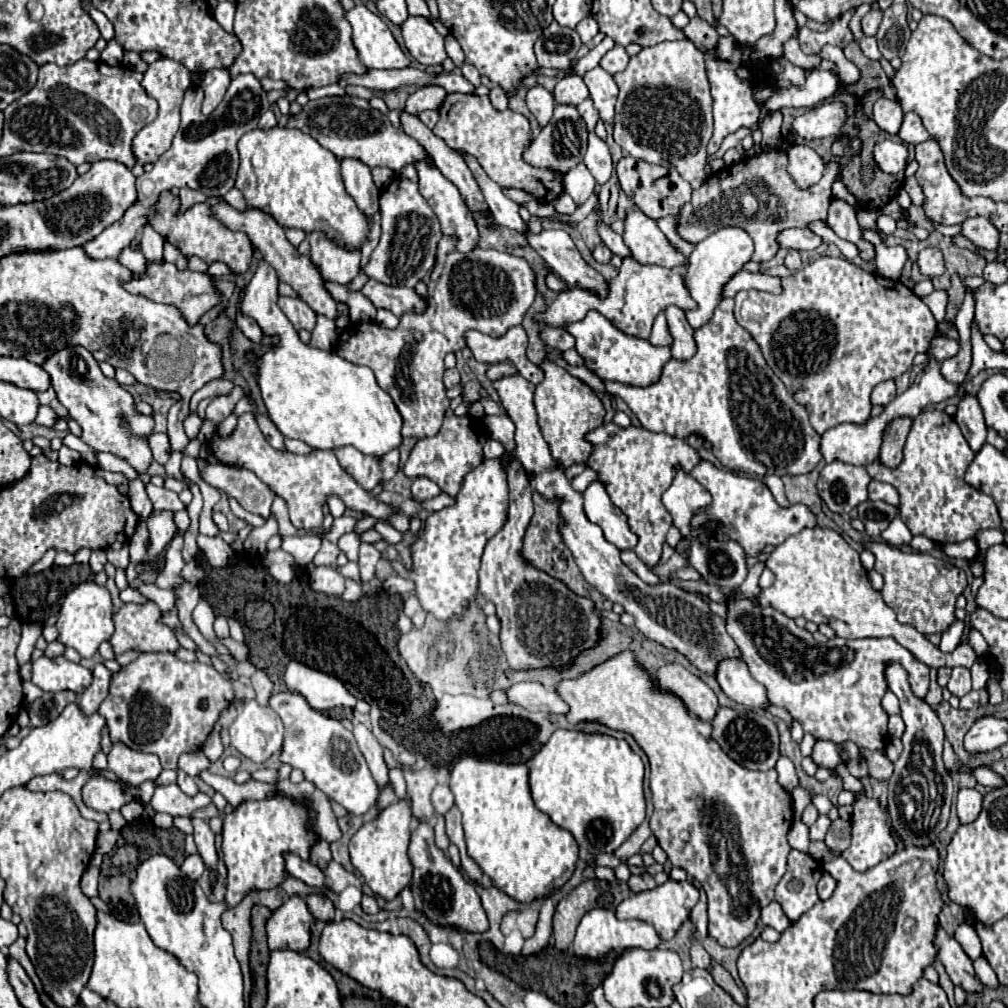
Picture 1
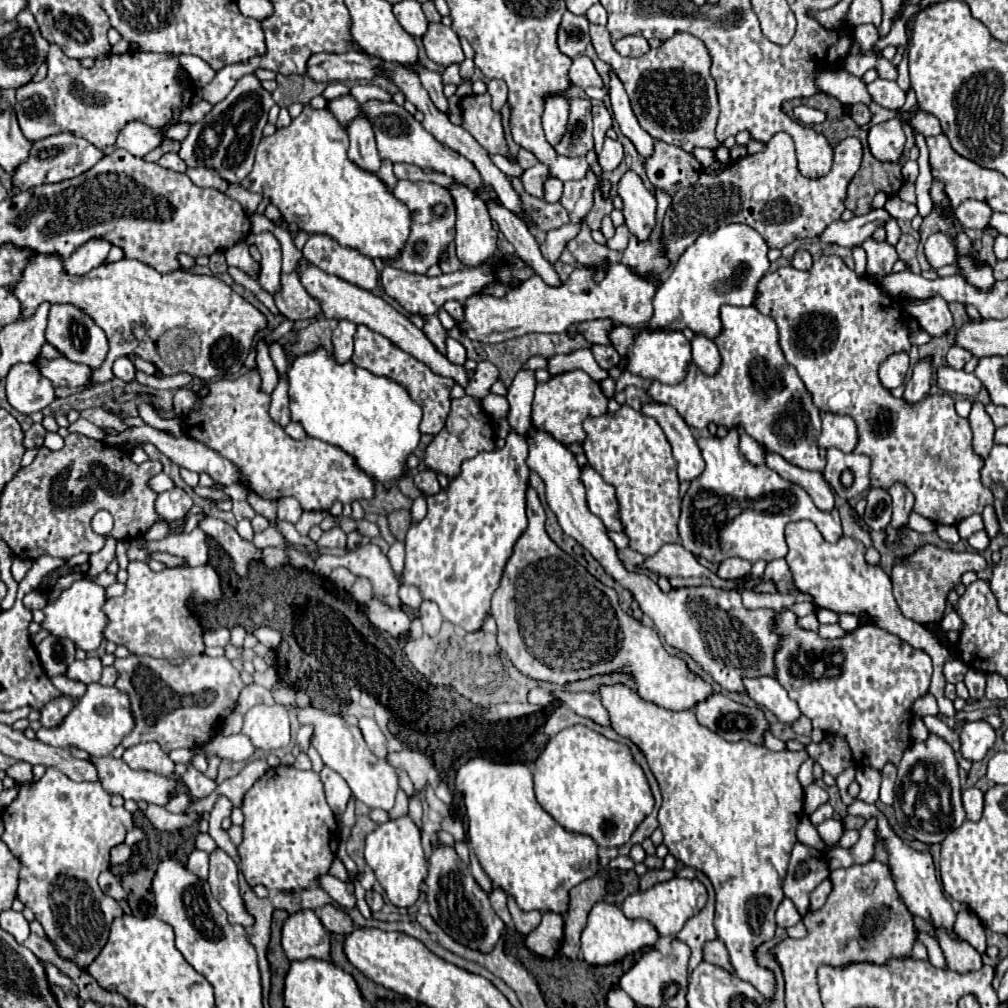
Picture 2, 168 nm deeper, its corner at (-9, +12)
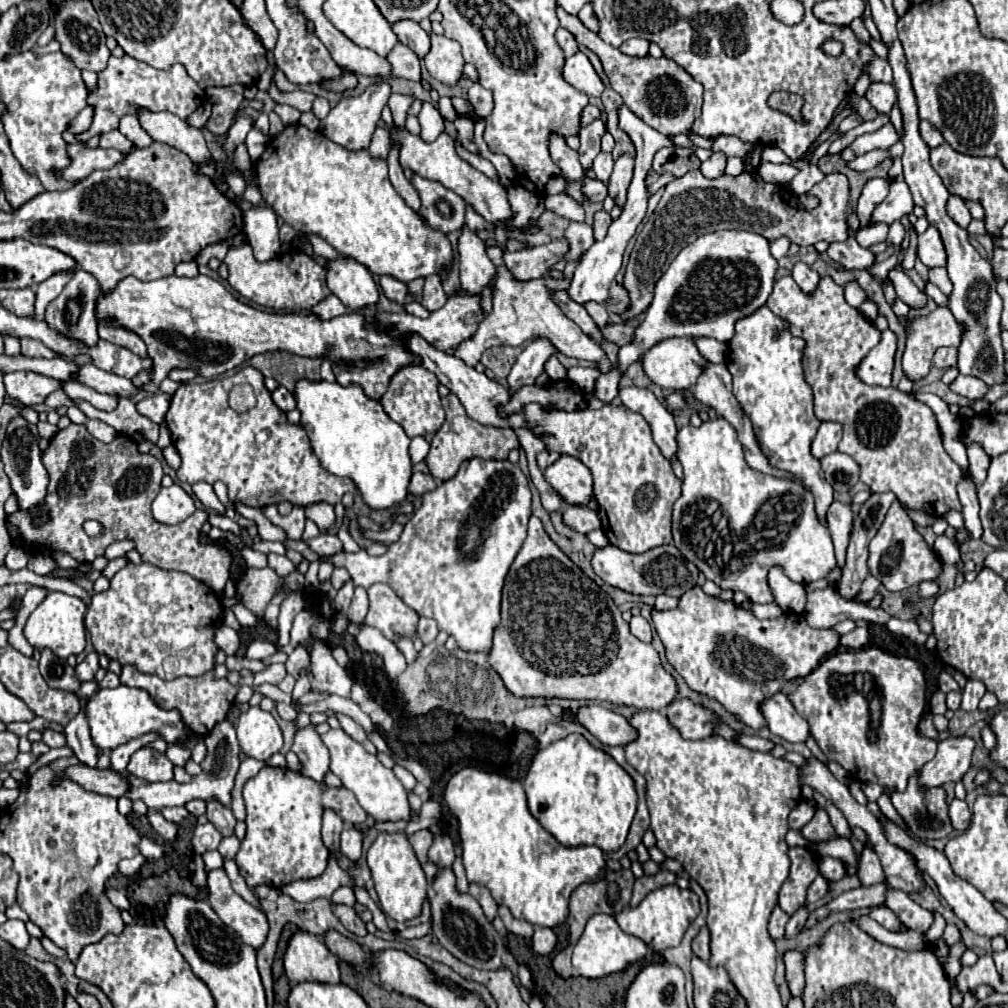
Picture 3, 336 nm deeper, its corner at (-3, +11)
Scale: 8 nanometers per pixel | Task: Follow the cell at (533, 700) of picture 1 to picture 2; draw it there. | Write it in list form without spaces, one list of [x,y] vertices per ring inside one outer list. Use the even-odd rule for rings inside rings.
[[[556,690],[552,692],[554,700],[560,700],[564,704],[568,704],[570,710],[574,710],[578,716],[586,716],[592,718],[596,724],[608,726],[608,712],[602,706],[600,698],[596,694],[590,692],[566,692],[566,690]]]

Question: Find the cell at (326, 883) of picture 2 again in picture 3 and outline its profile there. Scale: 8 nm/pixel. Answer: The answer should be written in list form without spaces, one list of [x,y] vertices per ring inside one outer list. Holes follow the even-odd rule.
[[[334,905],[334,915],[340,919],[340,923],[354,935],[364,937],[366,935],[366,925],[360,921],[360,917],[356,915],[356,911],[352,907],[346,905]]]

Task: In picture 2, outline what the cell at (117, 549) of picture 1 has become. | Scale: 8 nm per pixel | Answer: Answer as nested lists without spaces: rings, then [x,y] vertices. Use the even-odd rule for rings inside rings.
[[[130,562],[126,592],[120,598],[108,598],[102,608],[110,618],[104,638],[118,646],[126,646],[132,654],[162,656],[180,664],[186,656],[204,652],[202,628],[188,610],[188,600],[194,598],[196,604],[206,600],[218,602],[220,596],[220,578],[210,564],[198,568],[166,568],[156,574],[146,562]]]

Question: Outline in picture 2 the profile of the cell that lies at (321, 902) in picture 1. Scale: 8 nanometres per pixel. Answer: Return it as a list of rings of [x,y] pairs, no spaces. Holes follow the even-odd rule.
[[[326,904],[324,908],[320,908],[318,916],[320,916],[324,928],[330,930],[330,932],[348,934],[348,932],[352,932],[352,928],[354,928],[350,916],[348,916],[342,908],[336,908],[336,906],[332,906],[332,904]]]

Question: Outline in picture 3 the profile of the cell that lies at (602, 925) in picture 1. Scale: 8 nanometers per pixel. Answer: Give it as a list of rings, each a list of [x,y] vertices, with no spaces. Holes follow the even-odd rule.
[[[594,915],[588,919],[588,925],[580,937],[580,941],[576,943],[574,947],[574,953],[572,953],[572,965],[574,965],[574,971],[586,979],[600,979],[600,977],[606,977],[610,973],[618,973],[618,971],[624,971],[630,963],[636,963],[636,961],[642,961],[644,955],[646,955],[648,947],[644,941],[640,941],[638,937],[632,937],[632,935],[626,935],[614,917],[610,915]]]

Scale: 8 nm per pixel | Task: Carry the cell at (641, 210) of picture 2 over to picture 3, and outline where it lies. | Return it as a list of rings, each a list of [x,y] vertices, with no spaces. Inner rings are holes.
[[[628,153],[620,155],[620,159],[614,163],[614,171],[612,171],[610,185],[608,185],[608,195],[620,207],[626,203],[626,189],[632,181],[632,173],[634,173],[634,157]]]

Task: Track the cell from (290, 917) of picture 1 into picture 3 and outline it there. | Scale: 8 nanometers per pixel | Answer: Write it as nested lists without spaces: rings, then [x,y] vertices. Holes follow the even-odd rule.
[[[306,931],[294,933],[284,955],[284,971],[292,985],[316,981],[316,983],[340,983],[338,959],[328,951],[324,941]]]

